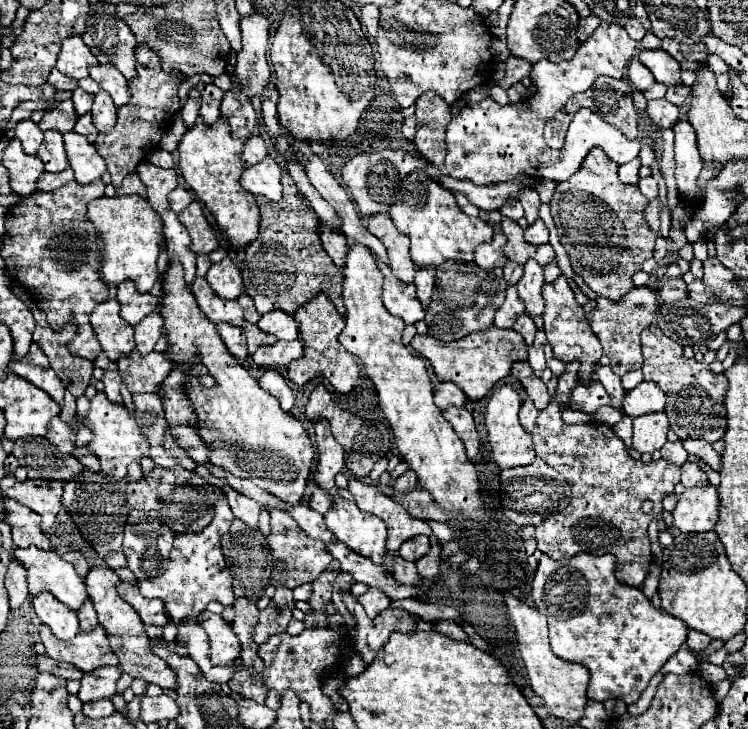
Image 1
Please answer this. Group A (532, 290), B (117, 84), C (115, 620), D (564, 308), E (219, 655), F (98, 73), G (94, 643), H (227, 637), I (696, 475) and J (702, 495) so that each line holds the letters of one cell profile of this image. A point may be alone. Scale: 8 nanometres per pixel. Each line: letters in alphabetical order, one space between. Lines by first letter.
A
B F
C
D
E H
G
I
J

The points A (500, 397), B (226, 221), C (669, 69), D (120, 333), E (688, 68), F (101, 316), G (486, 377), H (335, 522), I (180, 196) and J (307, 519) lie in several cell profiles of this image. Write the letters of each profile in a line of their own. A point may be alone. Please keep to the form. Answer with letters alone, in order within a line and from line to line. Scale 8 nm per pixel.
A
B
C
D F
E
G
H
I
J

